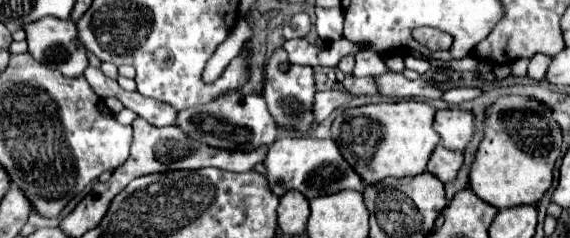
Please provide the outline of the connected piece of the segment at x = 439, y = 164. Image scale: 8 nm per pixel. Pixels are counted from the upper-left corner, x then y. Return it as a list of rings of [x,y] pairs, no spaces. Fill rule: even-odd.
[[[437,145],[429,157],[427,171],[431,171],[435,177],[439,177],[445,183],[455,179],[461,163],[463,163],[461,151],[453,151],[453,149],[445,149],[443,145]]]

